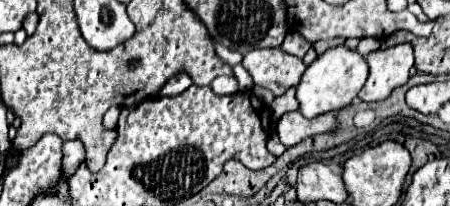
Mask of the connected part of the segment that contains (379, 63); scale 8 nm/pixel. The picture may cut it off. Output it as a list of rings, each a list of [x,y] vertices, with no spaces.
[[[399,44],[399,46],[393,46],[389,50],[377,50],[377,52],[371,52],[367,56],[367,64],[369,64],[369,78],[365,82],[365,86],[361,88],[359,92],[359,100],[361,102],[379,102],[379,100],[385,100],[389,98],[389,94],[407,84],[409,78],[411,78],[411,68],[415,64],[415,58],[413,58],[413,46],[409,44]]]

